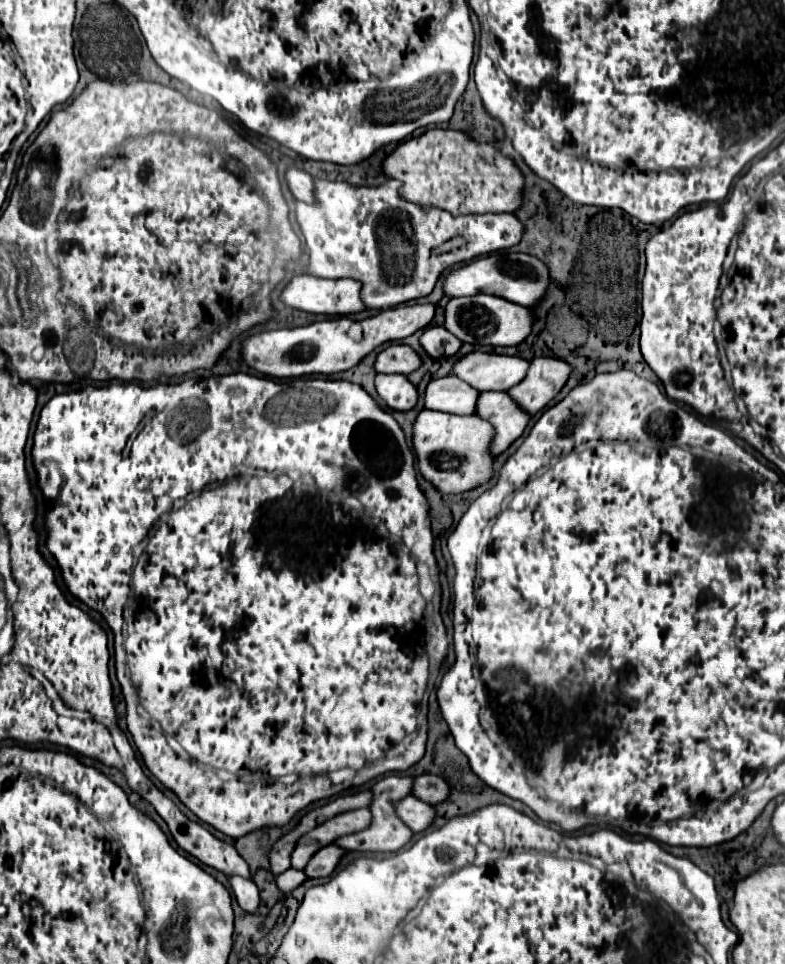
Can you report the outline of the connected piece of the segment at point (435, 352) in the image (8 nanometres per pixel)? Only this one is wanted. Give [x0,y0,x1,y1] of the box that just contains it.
[421,326,463,358]

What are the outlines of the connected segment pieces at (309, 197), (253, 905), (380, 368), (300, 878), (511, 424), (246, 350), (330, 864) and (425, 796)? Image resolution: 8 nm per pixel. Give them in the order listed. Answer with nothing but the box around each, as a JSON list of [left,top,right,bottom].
[[287,166,315,204],[229,878,259,914],[375,344,421,374],[277,868,307,894],[477,392,531,452],[243,304,435,378],[305,844,347,878],[413,774,451,806]]

